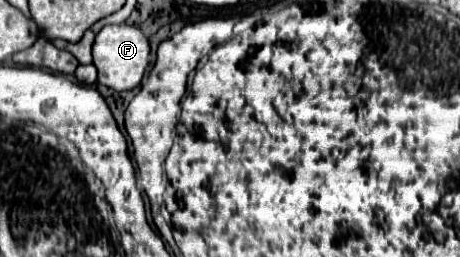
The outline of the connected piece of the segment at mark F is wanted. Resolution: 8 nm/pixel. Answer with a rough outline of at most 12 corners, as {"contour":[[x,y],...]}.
{"contour":[[104,26],[92,56],[98,84],[132,90],[150,62],[134,26]]}

